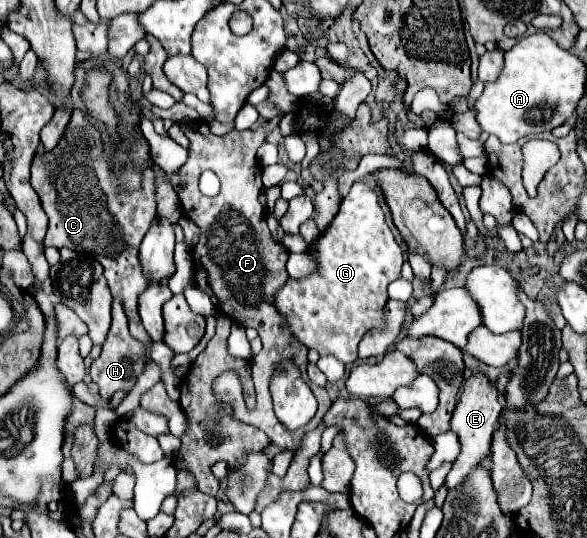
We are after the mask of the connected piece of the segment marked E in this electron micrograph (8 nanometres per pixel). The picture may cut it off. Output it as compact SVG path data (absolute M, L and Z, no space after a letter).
M473 374L465 382L463 394L461 394L461 398L455 406L453 418L451 418L449 430L457 432L457 438L461 438L461 452L445 478L447 488L461 486L467 480L467 476L485 462L485 458L489 456L489 450L491 450L491 438L493 438L493 432L497 430L497 418L499 418L501 410L503 410L503 402L499 398L499 392L487 382L487 378L483 374Z

